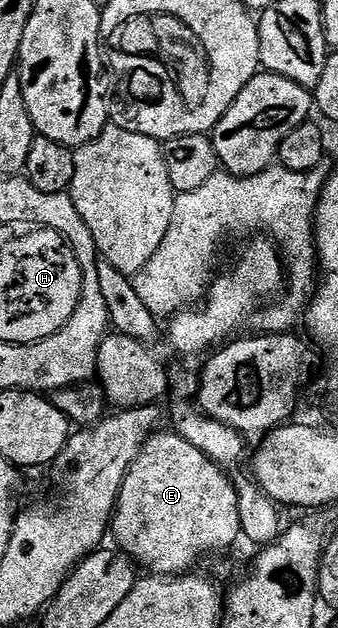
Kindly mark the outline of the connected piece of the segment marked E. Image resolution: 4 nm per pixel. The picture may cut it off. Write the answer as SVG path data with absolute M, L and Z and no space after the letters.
M173 431L157 432L148 438L134 459L120 488L116 512L112 515L111 536L141 570L161 577L179 577L192 569L207 553L220 553L241 538L241 513L238 511L236 486L229 474L193 444Z

